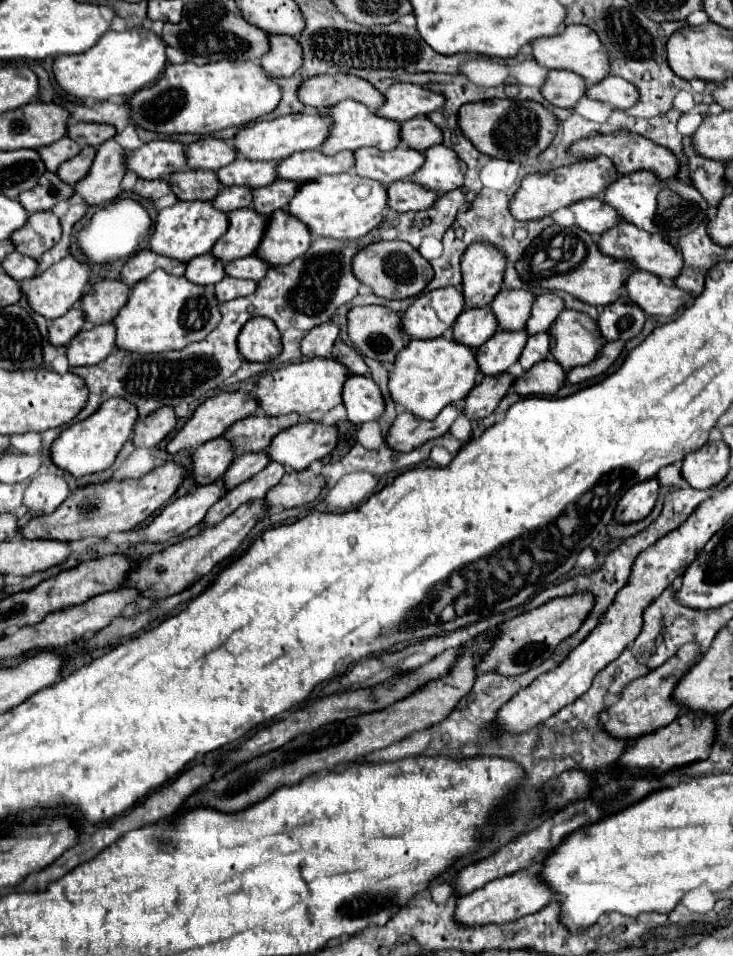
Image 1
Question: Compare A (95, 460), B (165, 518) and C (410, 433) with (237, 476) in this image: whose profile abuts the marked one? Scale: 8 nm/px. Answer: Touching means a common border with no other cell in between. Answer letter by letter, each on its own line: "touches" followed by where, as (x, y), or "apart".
A: apart
B: touches (224, 484)
C: apart

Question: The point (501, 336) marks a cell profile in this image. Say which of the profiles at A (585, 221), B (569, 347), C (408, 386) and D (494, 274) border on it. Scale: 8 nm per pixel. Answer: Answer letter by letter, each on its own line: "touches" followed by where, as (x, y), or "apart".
A: apart
B: apart
C: touches (477, 361)
D: apart

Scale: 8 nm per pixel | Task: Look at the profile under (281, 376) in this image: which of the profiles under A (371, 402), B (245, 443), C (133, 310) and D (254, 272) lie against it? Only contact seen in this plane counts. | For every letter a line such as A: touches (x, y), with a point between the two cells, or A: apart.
A: touches (342, 387)
B: touches (282, 414)
C: apart
D: apart

